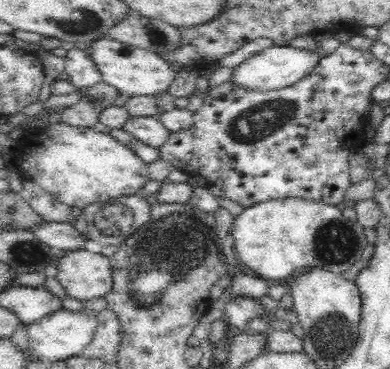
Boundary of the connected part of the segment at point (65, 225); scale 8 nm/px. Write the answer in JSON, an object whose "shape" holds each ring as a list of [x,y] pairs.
{"shape":[[[43,222],[28,231],[49,247],[67,252],[83,249],[86,243],[91,244],[89,237],[82,237],[73,222]]]}

